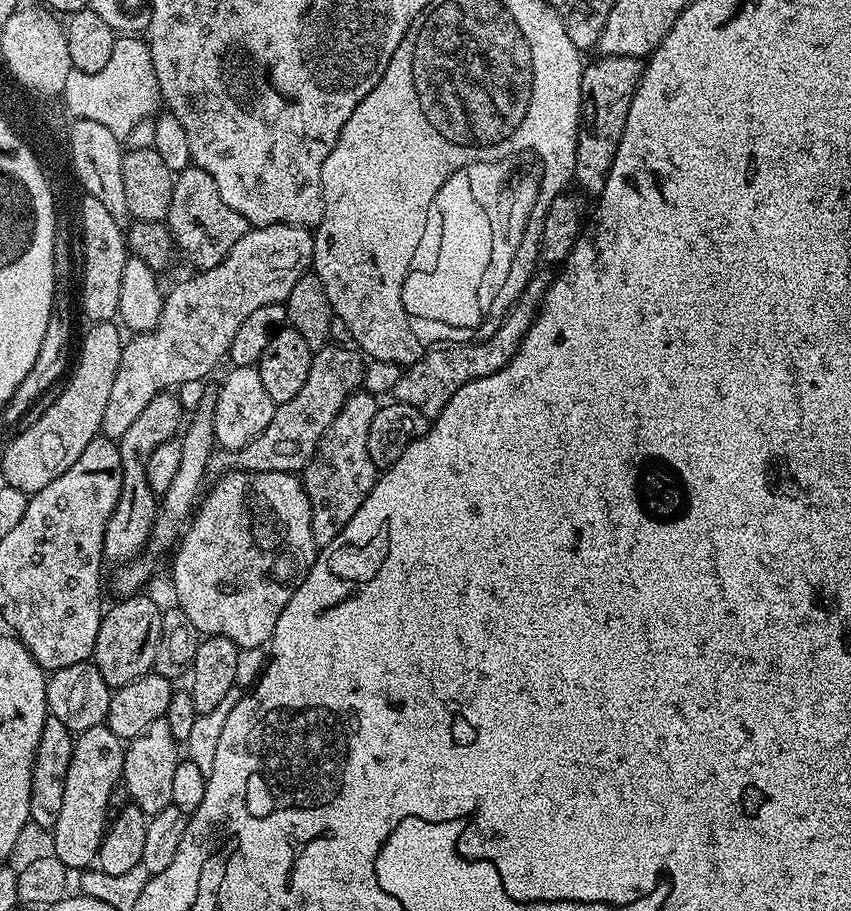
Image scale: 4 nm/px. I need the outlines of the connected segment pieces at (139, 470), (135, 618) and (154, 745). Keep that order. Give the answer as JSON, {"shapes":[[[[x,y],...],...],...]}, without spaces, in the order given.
{"shapes":[[[[123,444],[124,459],[122,459],[122,490],[118,494],[118,502],[114,514],[110,514],[106,534],[104,535],[104,558],[112,566],[126,564],[137,559],[143,548],[150,544],[152,527],[156,524],[158,511],[158,496],[150,490],[146,482],[146,462],[150,459],[148,444]]],[[[145,594],[117,599],[112,609],[100,617],[98,638],[92,651],[94,663],[112,690],[146,676],[158,658],[158,642],[162,638],[162,608]]],[[[163,720],[150,722],[142,734],[127,741],[124,750],[124,775],[122,777],[123,791],[128,793],[128,799],[137,804],[148,817],[158,815],[162,810],[172,807],[172,792],[174,770],[180,765],[181,753],[176,753],[178,741],[170,734],[170,726]]]]}

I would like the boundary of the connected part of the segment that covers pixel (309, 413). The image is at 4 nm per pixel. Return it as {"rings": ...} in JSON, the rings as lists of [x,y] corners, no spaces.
{"rings":[[[329,342],[315,349],[310,374],[302,382],[302,390],[290,402],[276,405],[277,416],[248,443],[248,472],[303,473],[312,461],[320,439],[330,430],[330,422],[338,418],[342,406],[353,392],[361,391],[364,382],[365,357],[355,347]]]}

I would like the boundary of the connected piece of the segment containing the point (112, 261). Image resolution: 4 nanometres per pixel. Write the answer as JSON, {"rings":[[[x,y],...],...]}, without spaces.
{"rings":[[[90,195],[83,197],[78,214],[78,233],[84,239],[82,252],[88,260],[88,284],[86,285],[86,306],[83,315],[89,316],[92,322],[112,322],[117,319],[122,294],[122,270],[126,266],[130,249],[126,243],[126,232],[121,221],[109,214],[98,202],[98,198]]]}

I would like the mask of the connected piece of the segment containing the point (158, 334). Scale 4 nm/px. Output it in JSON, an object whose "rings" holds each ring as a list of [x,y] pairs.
{"rings":[[[266,224],[253,227],[218,262],[218,266],[197,271],[196,276],[181,282],[177,288],[167,289],[164,297],[164,309],[155,328],[131,337],[122,350],[122,362],[118,362],[118,374],[114,378],[114,386],[110,389],[110,402],[106,402],[106,410],[102,418],[101,433],[109,440],[120,441],[126,430],[130,429],[142,410],[150,405],[152,399],[167,393],[168,388],[176,388],[179,384],[192,384],[195,380],[204,380],[220,364],[220,359],[227,357],[232,351],[234,334],[238,334],[238,326],[267,304],[284,304],[290,290],[298,282],[300,276],[309,275],[314,254],[313,233],[298,224]]]}

